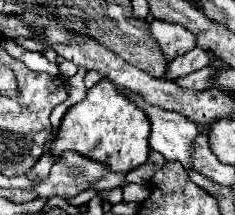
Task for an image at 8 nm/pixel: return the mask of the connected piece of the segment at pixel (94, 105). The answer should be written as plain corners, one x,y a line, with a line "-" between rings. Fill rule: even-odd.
102,80
86,92
82,102
66,112
56,136
48,144
48,152
58,158
66,150
72,150
90,160
106,164
112,172
126,174
146,162
150,152
148,136
150,122
144,112
134,102
130,102
118,90
118,86
114,86
110,80

